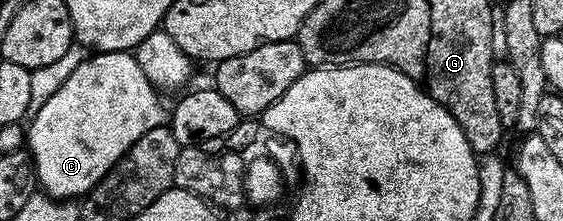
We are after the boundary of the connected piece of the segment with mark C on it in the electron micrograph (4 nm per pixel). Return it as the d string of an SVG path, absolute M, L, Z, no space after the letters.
M99 51L91 54L80 65L76 65L72 77L68 77L68 81L64 81L64 85L60 85L60 89L56 89L56 93L52 93L52 97L48 97L48 101L44 101L41 108L33 112L28 123L28 152L34 161L37 182L41 190L55 201L78 201L86 196L114 168L116 161L120 161L120 157L124 157L124 153L128 153L128 149L132 149L132 145L136 145L136 141L144 137L144 133L163 126L168 111L167 108L162 108L158 95L160 95L159 88L148 81L144 69L140 69L137 58L129 51Z

